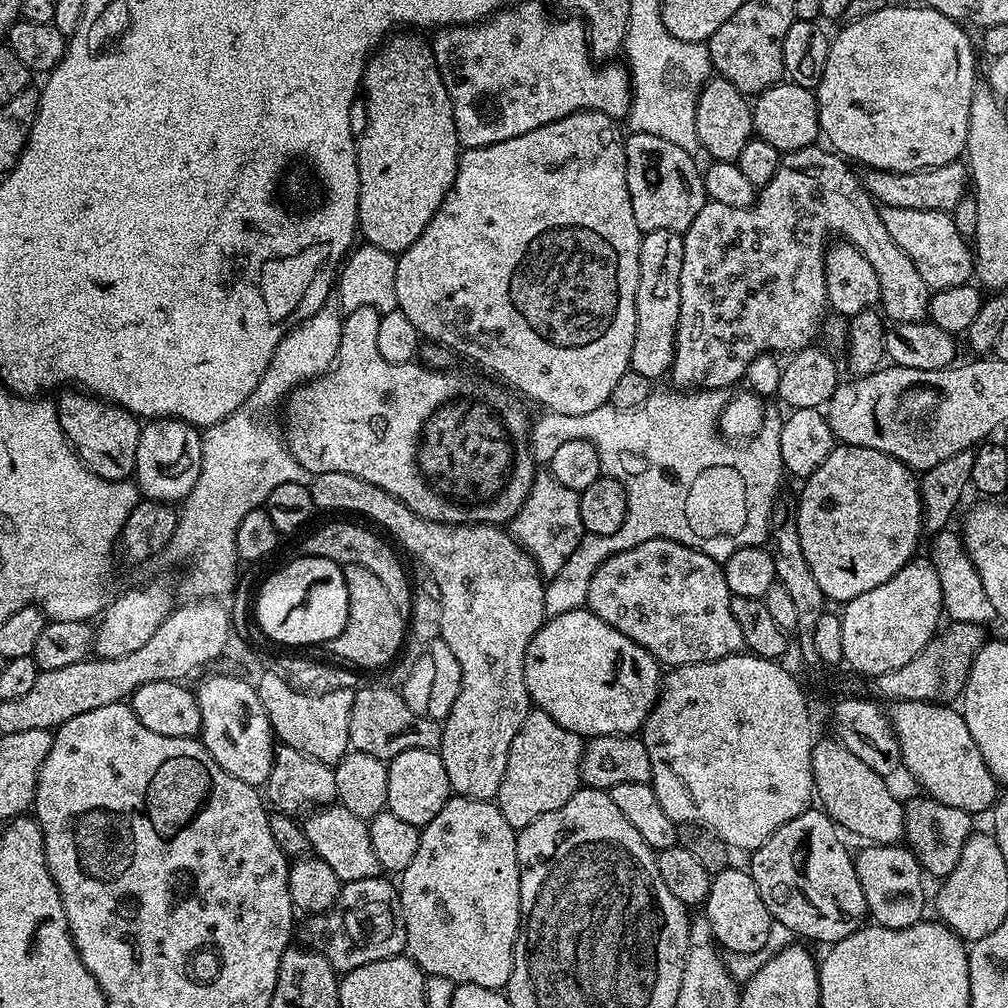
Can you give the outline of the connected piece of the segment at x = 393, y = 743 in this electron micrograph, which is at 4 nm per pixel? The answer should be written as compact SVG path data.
M383 686L357 687L355 693L354 706L350 710L350 745L355 751L374 754L374 758L387 762L393 760L398 754L402 754L402 750L439 749L441 725L430 718L422 718L422 714L414 714L414 710L410 710L410 706L406 706L406 702L401 698L397 689Z

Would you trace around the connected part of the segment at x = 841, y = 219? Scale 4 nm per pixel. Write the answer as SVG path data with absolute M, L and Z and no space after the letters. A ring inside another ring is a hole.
M813 146L783 153L780 157L778 170L774 172L774 178L770 178L770 182L766 182L766 186L755 193L754 202L750 206L735 208L734 206L722 206L722 202L708 200L702 206L702 210L698 210L698 218L694 218L694 222L690 222L690 226L682 234L684 238L682 290L680 291L682 306L678 314L676 349L674 350L674 362L670 371L670 380L676 383L673 385L677 389L731 389L731 384L738 383L747 374L748 367L759 358L760 352L784 352L783 354L801 352L803 348L809 347L815 341L812 339L819 334L820 327L824 324L824 312L826 313L828 302L826 286L824 285L824 253L826 251L824 236L830 235L831 232L834 234L833 237L843 238L854 245L866 258L866 262L870 262L870 266L874 266L874 274L878 274L878 282L880 283L882 312L889 321L901 324L902 322L925 322L928 320L930 289L926 282L922 282L922 274L918 274L918 266L914 266L914 262L910 262L910 258L902 250L902 246L898 246L898 242L894 242L894 238L890 238L890 234L886 231L886 226L880 217L880 208L870 193L865 190L861 177L859 175L855 176L848 169L851 168L849 161L827 147L824 147L825 149L820 147Z

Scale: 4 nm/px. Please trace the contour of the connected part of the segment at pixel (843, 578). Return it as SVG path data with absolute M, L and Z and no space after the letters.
M849 444L833 447L832 455L826 458L826 462L822 466L818 466L815 474L807 477L806 484L808 484L808 488L804 488L800 494L798 493L798 519L802 550L807 553L810 571L816 576L825 598L829 598L831 601L832 599L840 600L839 602L858 598L858 594L866 594L866 590L874 590L874 586L882 586L882 582L894 578L894 574L898 574L898 570L902 570L902 566L906 566L908 561L917 555L916 547L920 544L920 536L922 537L924 527L924 506L920 498L920 485L912 469L906 467L902 462L890 458L890 454L882 454L878 450L866 450Z

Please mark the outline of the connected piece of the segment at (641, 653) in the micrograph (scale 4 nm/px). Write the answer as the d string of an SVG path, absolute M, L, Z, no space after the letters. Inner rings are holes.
M583 607L545 619L528 647L524 659L524 681L529 701L539 711L550 714L558 726L585 738L631 736L643 729L644 719L660 697L662 665L645 648L638 646L638 642L626 638L626 634L618 634L614 626L602 622L602 618Z

